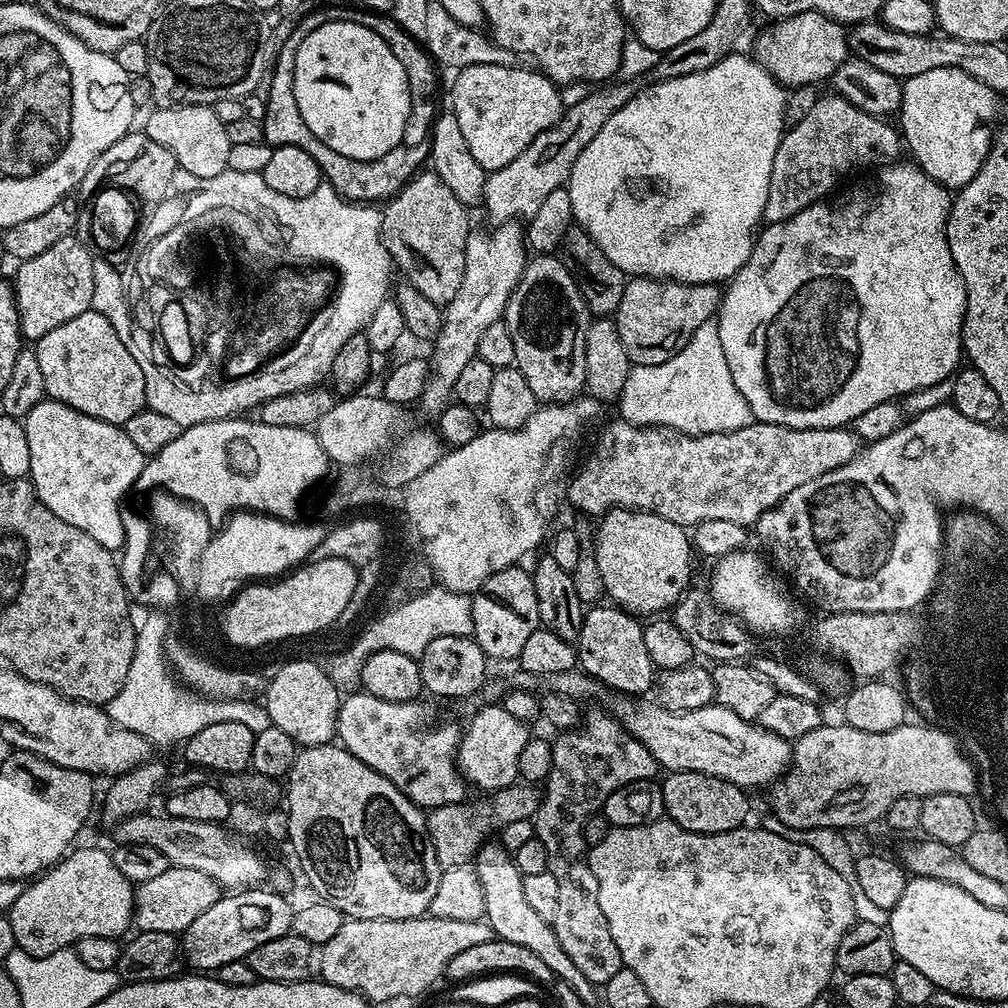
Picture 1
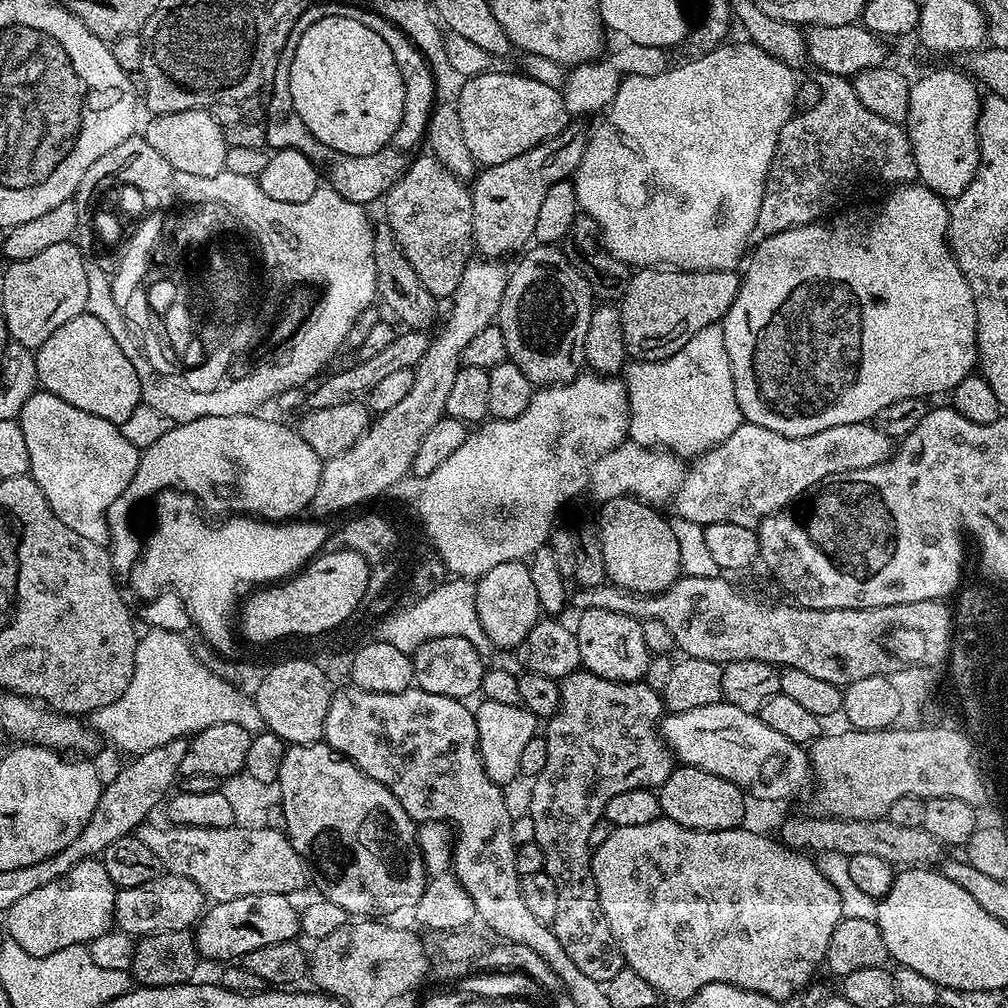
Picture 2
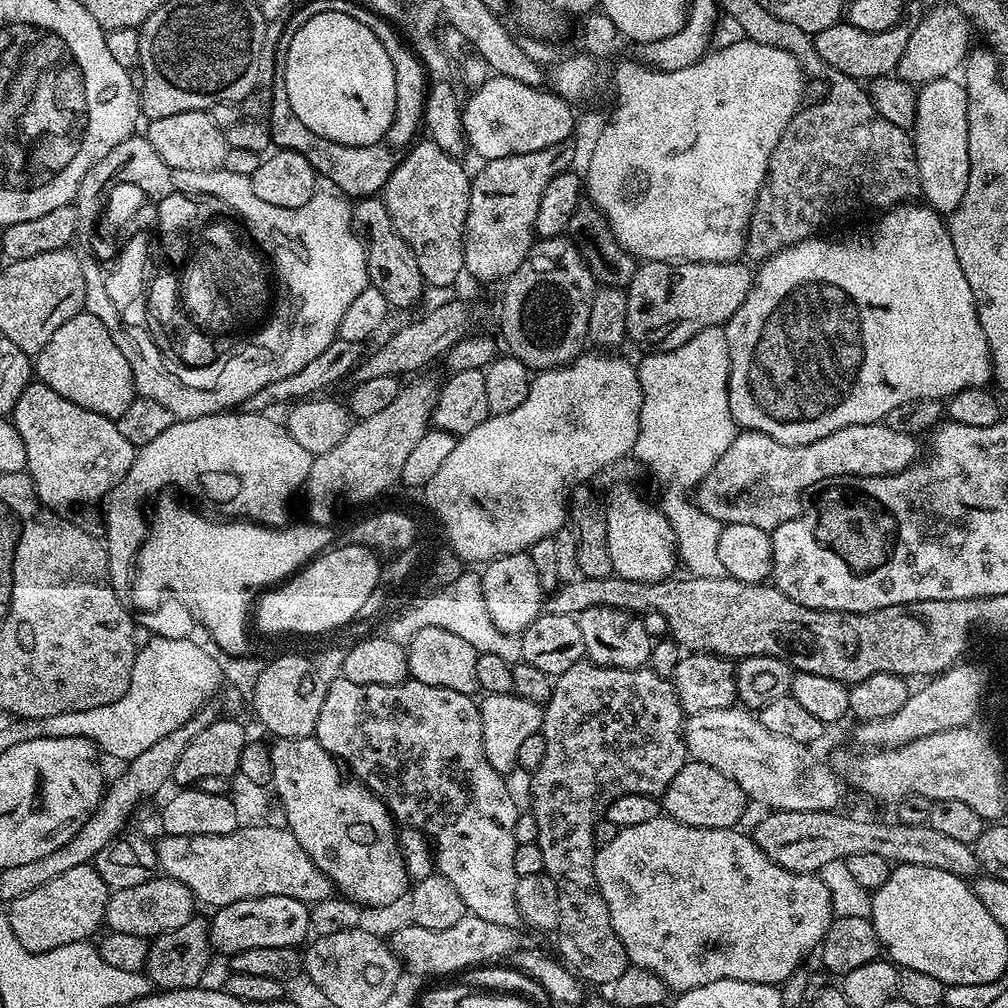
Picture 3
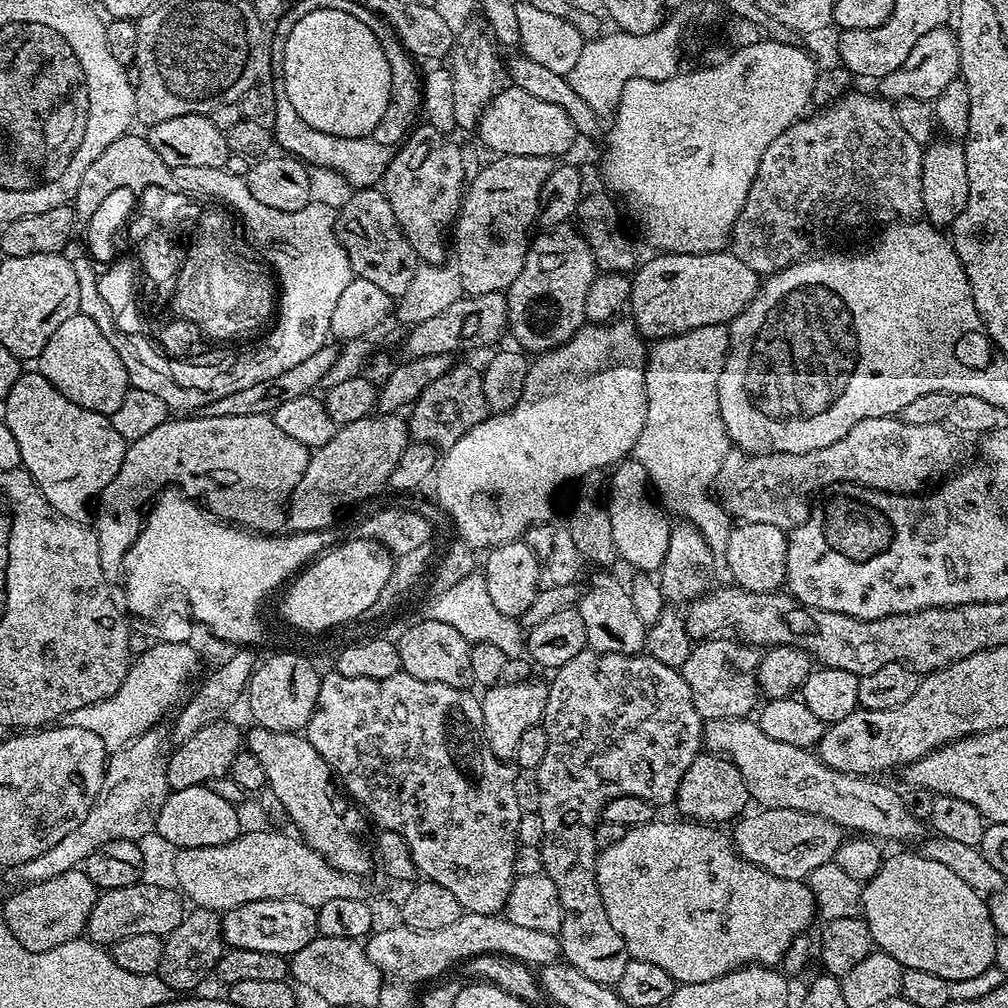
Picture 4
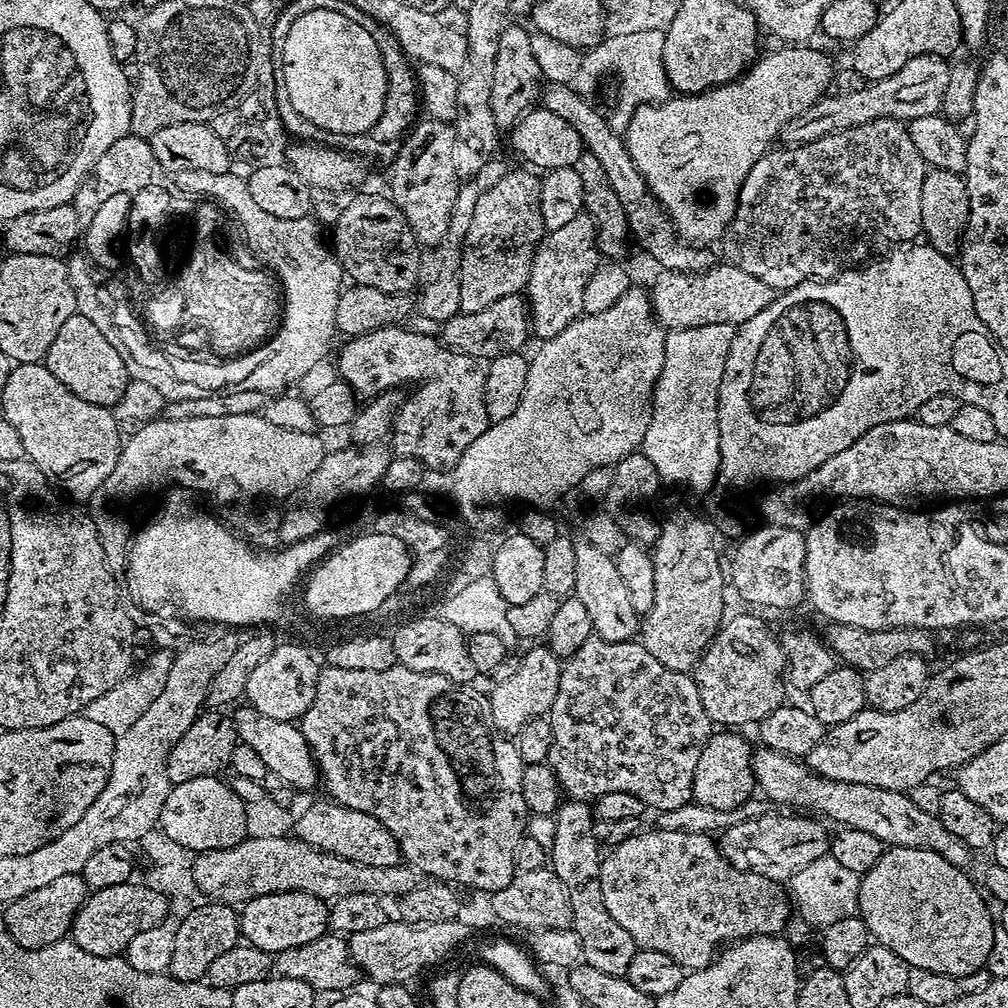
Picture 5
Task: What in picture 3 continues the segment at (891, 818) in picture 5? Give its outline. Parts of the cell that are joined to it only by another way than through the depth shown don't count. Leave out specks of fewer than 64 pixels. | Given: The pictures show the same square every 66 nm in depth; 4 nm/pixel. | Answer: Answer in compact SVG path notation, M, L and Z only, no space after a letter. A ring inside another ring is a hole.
M740 706L706 710L688 716L684 722L684 745L691 759L706 766L714 766L714 770L722 770L726 778L742 788L749 801L768 806L764 808L771 811L837 811L848 794L845 782L812 752L814 750L809 745L771 734L770 730L762 726L757 715Z

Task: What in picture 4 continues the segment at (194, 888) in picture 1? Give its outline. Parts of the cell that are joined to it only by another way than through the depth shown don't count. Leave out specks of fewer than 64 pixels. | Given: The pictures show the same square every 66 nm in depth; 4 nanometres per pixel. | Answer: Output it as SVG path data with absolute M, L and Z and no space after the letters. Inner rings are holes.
M141 882L101 891L97 895L94 910L90 910L87 939L93 944L111 946L115 940L130 938L134 934L154 934L161 938L169 936L186 915L185 897L175 887L172 888Z

